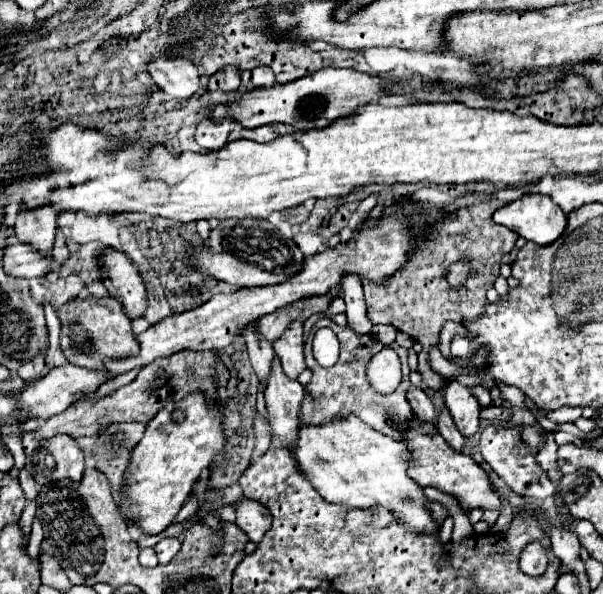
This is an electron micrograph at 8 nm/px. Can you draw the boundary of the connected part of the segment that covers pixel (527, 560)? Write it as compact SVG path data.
M532 542L528 544L522 554L520 554L520 570L524 570L524 574L530 574L530 576L538 576L544 572L548 564L548 558L546 558L546 550L540 542Z

